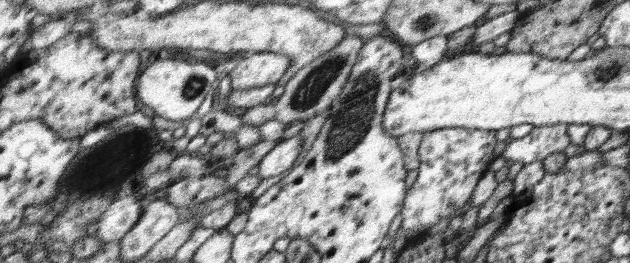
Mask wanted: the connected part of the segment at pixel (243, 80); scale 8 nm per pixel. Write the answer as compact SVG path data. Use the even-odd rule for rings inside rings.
M269 51L249 54L237 63L227 76L232 89L253 89L275 84L288 72L291 65L289 55Z

